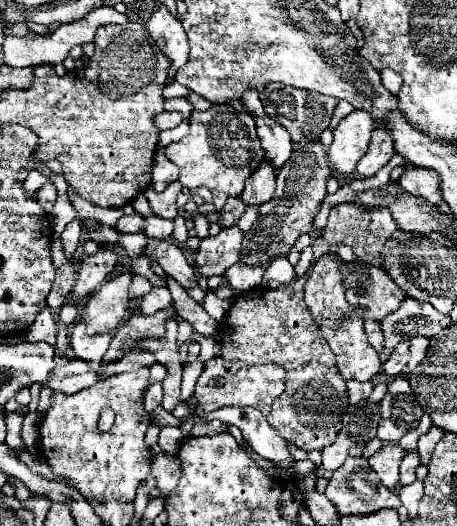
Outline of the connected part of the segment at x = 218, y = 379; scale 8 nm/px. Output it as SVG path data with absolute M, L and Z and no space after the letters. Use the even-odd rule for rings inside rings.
M215 356L211 360L205 362L205 368L195 384L195 398L197 404L203 412L213 412L219 410L223 406L251 406L251 408L259 408L261 414L269 414L273 400L283 392L285 388L285 370L279 364L263 364L263 366L255 366L255 364L243 364L241 360L223 360L221 356Z

